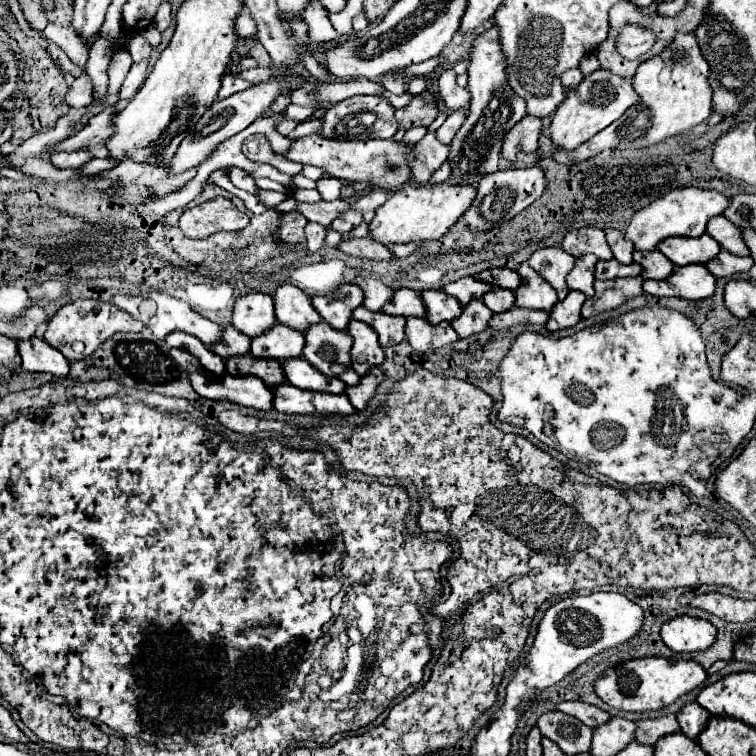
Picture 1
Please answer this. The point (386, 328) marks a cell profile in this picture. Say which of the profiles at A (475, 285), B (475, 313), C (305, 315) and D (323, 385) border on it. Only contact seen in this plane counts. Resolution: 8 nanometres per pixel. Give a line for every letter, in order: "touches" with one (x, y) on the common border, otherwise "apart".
A: apart
B: apart
C: apart
D: apart

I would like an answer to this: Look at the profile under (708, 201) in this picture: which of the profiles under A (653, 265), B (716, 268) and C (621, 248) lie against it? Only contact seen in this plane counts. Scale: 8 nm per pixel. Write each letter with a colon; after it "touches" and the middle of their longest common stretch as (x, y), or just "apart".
A: touches (645, 252)
B: apart
C: touches (629, 241)

